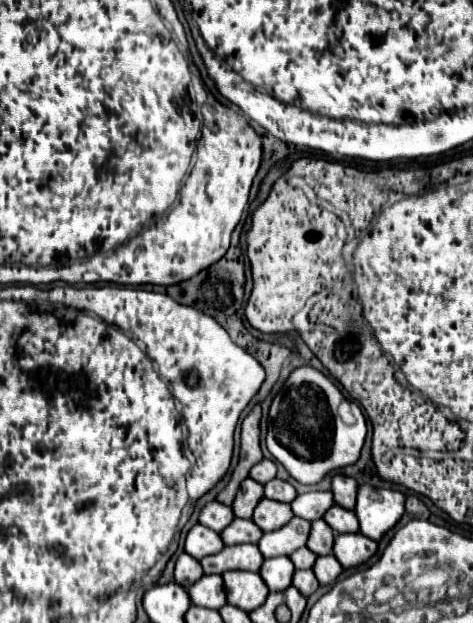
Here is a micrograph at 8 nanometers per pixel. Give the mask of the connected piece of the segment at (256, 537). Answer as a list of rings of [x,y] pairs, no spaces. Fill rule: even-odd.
[[[234,519],[222,533],[222,541],[224,545],[240,545],[240,543],[258,543],[262,537],[262,529],[256,527],[254,521],[244,521],[244,519]]]

